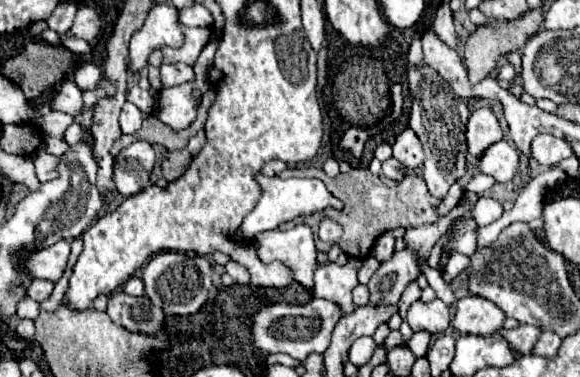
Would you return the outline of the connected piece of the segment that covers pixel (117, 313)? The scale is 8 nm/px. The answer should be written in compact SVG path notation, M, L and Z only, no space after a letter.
M125 292L111 294L107 314L117 326L123 326L129 332L139 332L147 336L159 334L165 324L163 308L151 304L147 296L135 298Z

